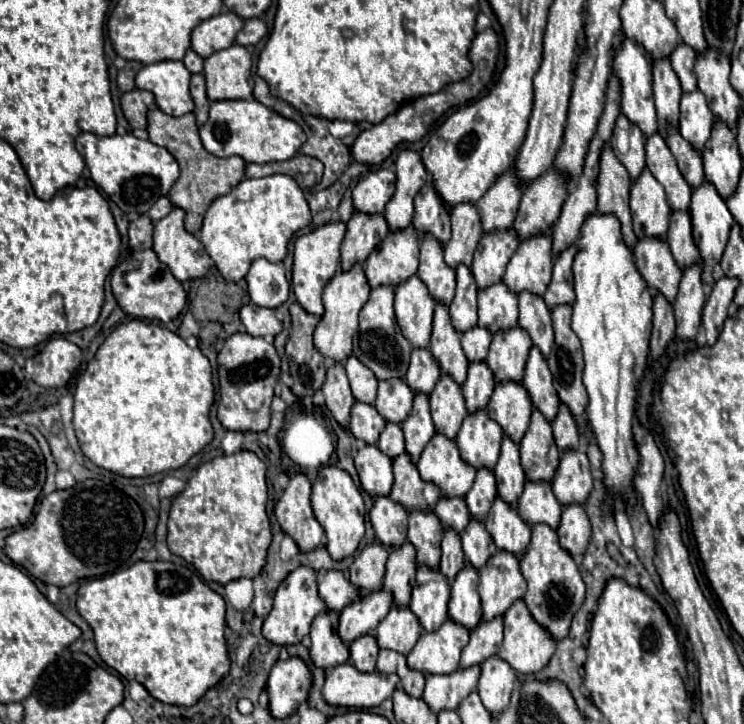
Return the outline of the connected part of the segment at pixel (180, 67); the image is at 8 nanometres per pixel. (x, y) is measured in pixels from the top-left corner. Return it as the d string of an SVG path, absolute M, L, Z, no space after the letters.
M159 61L141 67L135 85L137 89L151 91L163 113L179 117L195 107L189 95L189 79L191 73L181 61Z

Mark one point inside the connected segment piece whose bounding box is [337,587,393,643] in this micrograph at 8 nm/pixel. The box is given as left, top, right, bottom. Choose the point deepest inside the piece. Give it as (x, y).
(361, 617)

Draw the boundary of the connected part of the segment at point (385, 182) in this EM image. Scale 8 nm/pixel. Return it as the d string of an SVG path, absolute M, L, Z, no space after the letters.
M377 169L353 189L353 205L355 209L363 209L363 213L383 213L393 193L395 173L391 169Z

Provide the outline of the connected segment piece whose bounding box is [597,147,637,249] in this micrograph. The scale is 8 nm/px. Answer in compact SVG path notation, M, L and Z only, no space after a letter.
M605 147L599 161L599 179L597 179L597 213L615 215L621 223L621 235L629 249L635 247L635 235L631 229L631 211L629 211L629 191L631 181L627 169L617 161L611 147Z

